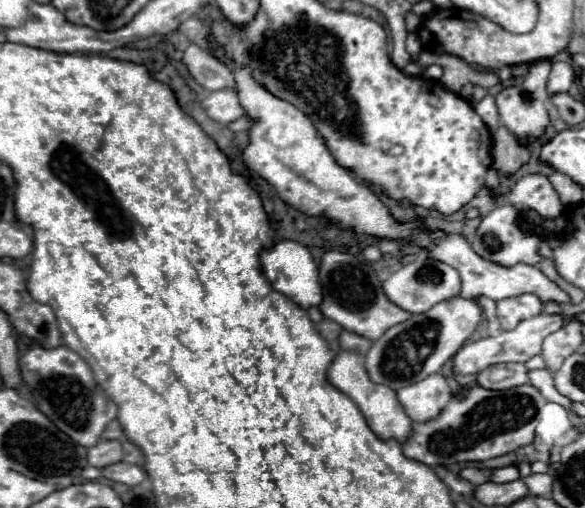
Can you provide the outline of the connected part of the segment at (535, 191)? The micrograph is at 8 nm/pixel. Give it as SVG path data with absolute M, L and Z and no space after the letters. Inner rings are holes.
M525 175L521 177L507 195L497 195L495 201L507 199L517 209L531 209L537 215L545 217L545 221L555 219L559 213L563 213L563 205L551 187L549 179L545 175Z

